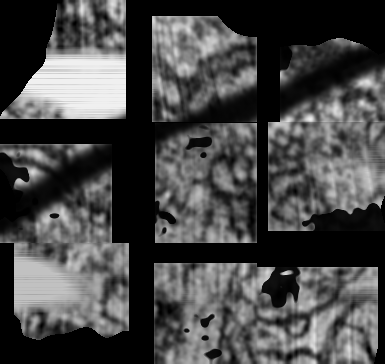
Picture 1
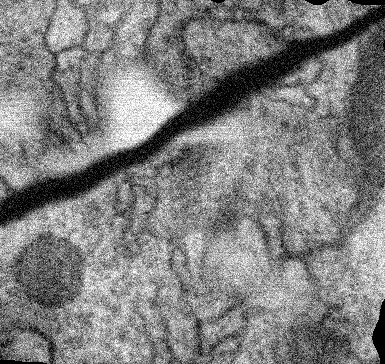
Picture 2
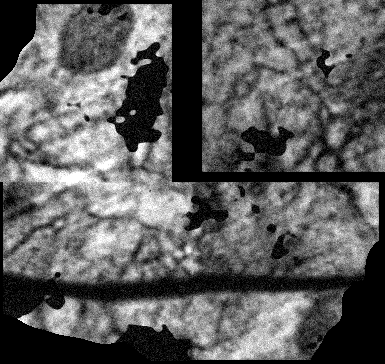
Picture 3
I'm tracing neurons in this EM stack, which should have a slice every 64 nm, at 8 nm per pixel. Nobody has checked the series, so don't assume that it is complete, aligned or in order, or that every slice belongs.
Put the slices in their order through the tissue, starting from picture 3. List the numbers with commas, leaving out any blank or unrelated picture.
3, 2, 1

